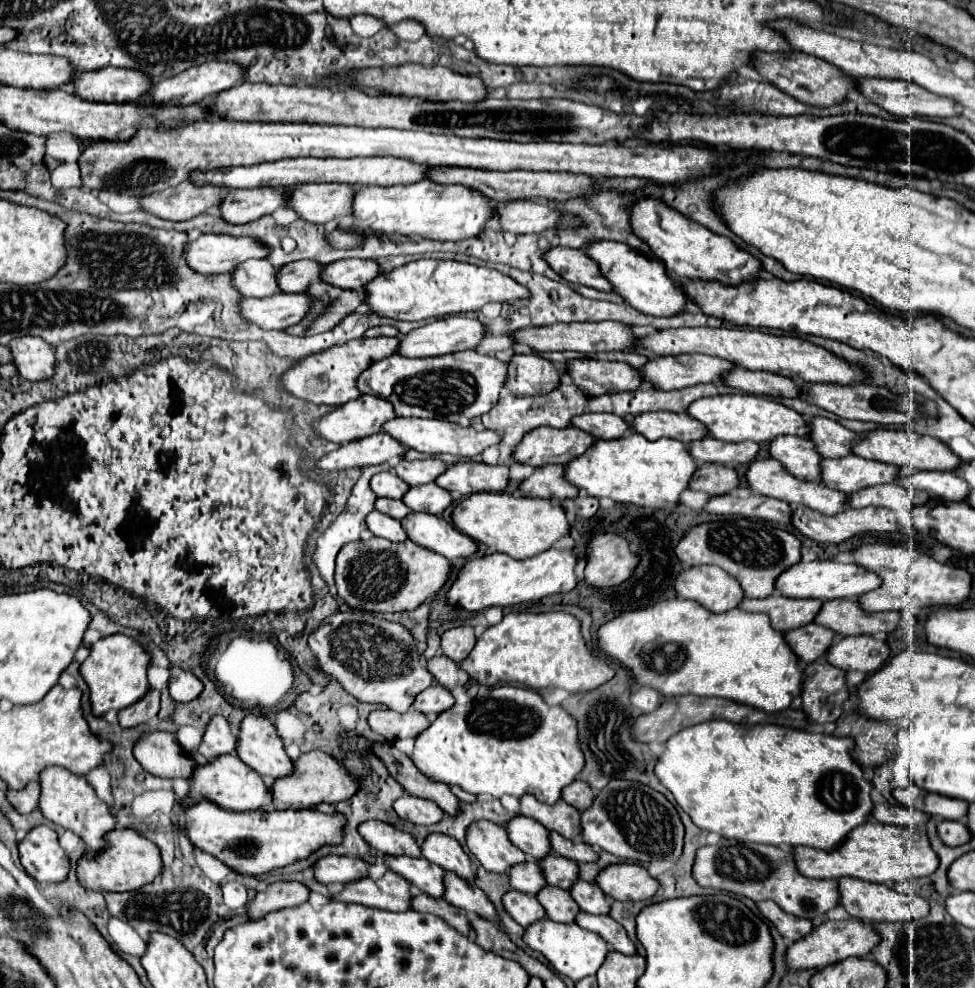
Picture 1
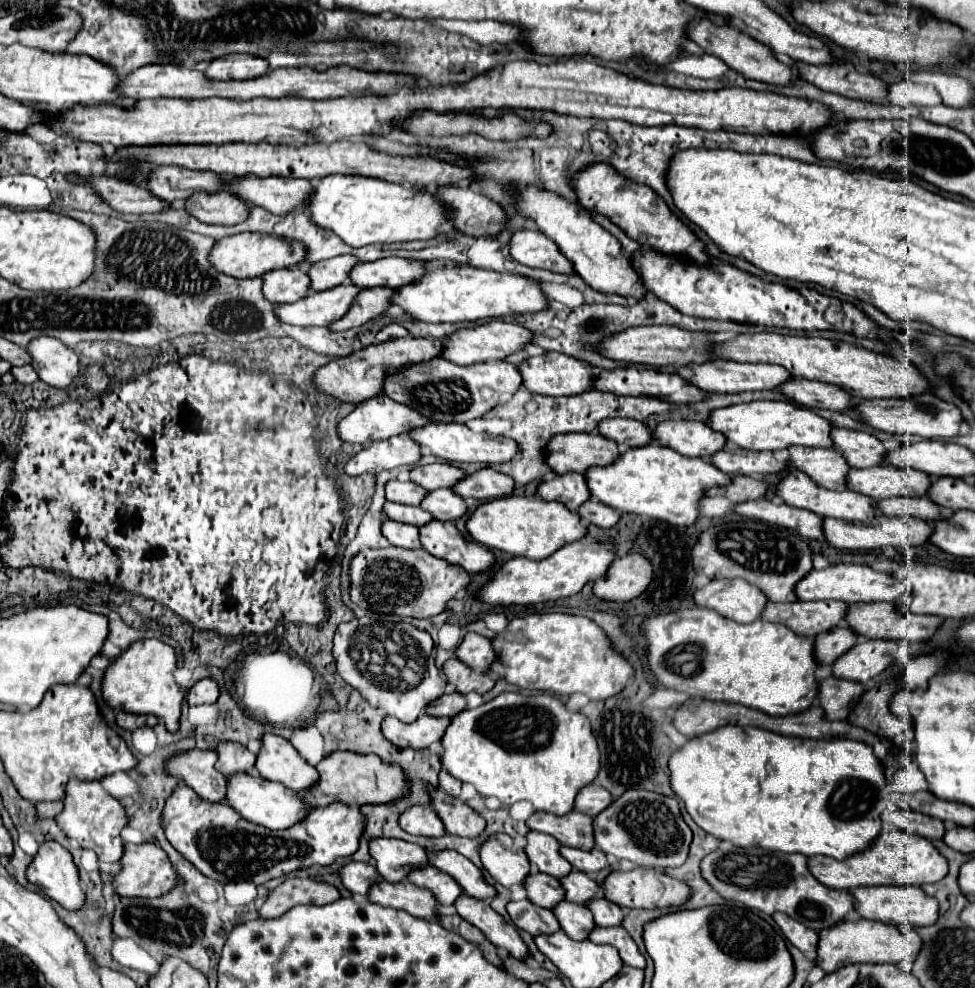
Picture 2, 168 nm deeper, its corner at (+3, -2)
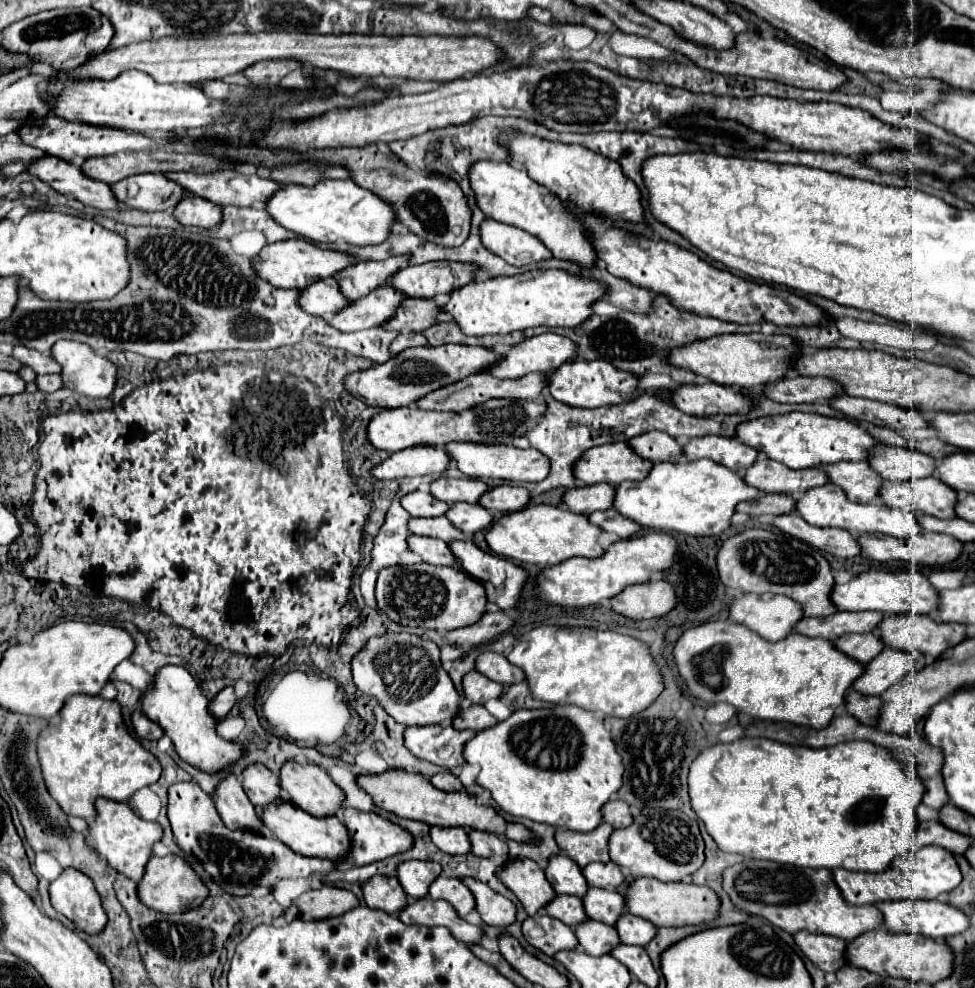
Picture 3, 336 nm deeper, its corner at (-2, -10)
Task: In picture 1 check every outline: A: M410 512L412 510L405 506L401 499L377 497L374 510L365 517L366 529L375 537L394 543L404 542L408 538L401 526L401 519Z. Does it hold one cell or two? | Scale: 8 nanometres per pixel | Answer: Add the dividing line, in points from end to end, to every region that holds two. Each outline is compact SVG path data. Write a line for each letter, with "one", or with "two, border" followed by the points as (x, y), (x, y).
A: two, border (374, 509), (395, 517), (400, 521)

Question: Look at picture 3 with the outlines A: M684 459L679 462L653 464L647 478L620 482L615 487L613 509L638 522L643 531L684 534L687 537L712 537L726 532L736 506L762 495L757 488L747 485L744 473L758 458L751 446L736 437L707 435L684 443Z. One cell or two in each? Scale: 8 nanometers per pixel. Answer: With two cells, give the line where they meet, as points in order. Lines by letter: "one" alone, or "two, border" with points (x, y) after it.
A: two, border (684, 459), (707, 458), (737, 471), (742, 476)

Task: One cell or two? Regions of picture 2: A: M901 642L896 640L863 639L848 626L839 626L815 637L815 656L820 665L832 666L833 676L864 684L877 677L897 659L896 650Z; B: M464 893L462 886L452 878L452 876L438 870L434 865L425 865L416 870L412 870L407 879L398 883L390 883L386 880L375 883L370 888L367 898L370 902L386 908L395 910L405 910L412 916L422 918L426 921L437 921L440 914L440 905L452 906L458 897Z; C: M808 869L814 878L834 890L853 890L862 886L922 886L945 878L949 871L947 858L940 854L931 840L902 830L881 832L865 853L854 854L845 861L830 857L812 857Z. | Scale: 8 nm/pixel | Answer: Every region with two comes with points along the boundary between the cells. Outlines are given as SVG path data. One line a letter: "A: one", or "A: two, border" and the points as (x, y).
A: two, border (862, 638), (846, 652), (831, 665)
B: two, border (407, 879), (420, 887), (426, 887), (441, 904)
C: one

